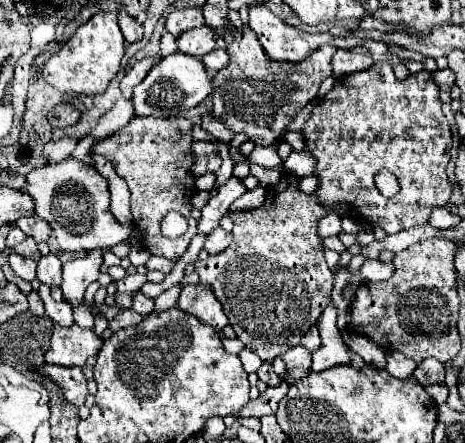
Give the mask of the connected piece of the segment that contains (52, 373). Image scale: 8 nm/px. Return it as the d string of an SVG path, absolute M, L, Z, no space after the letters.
M43 365L41 369L43 375L47 375L49 379L53 379L65 399L75 405L75 407L81 407L85 403L85 397L87 397L87 379L81 371L81 367L59 367L59 365Z

